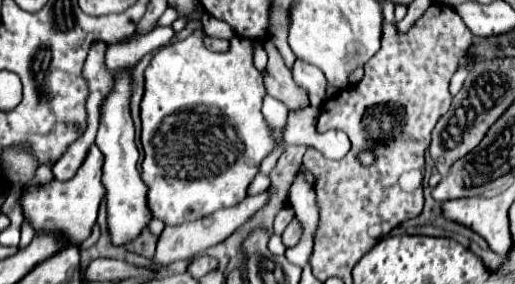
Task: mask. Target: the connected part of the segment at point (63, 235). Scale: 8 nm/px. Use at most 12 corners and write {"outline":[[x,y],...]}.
{"outline":[[104,156],[22,190],[36,236],[80,244],[96,224]]}

